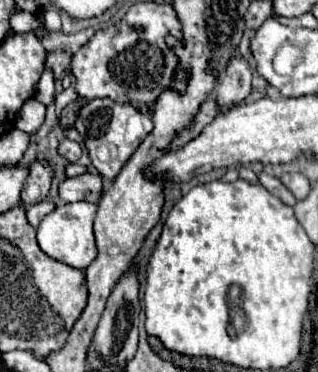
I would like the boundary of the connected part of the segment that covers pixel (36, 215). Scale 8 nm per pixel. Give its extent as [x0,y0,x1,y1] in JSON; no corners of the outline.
[27,204,53,228]

